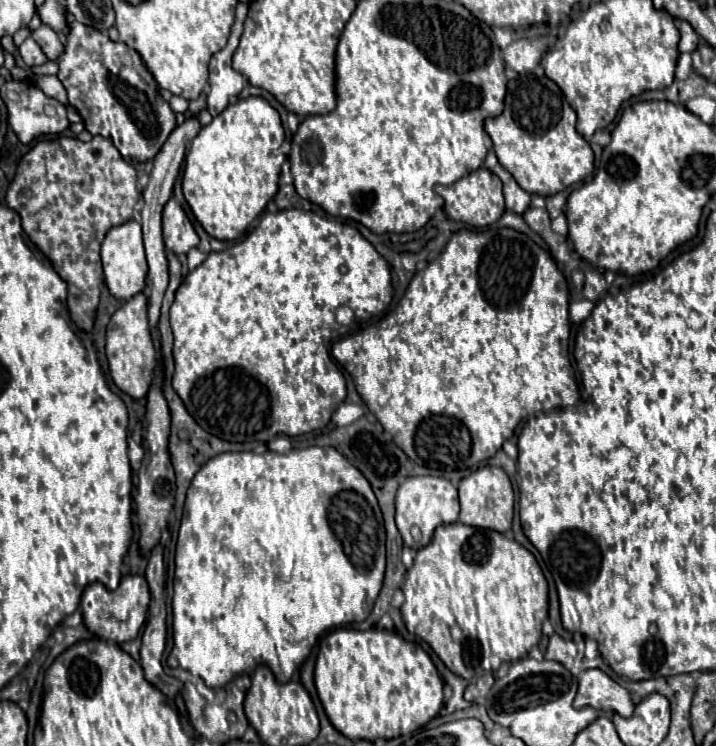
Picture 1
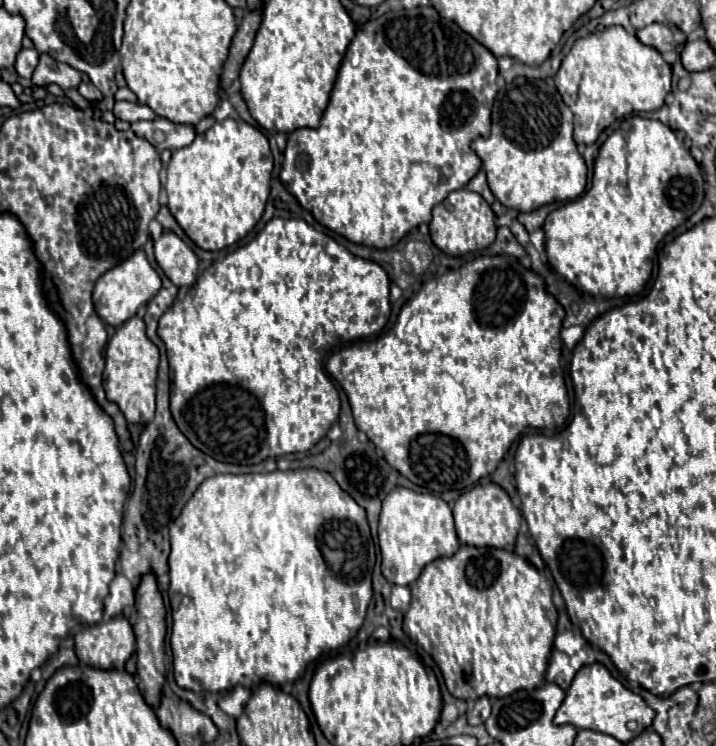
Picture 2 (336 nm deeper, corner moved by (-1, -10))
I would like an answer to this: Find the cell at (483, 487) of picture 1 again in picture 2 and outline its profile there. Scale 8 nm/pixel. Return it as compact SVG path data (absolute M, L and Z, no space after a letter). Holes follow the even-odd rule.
M494 482L478 484L472 490L464 492L454 504L454 522L458 538L470 546L494 546L494 548L512 548L516 542L518 528L522 524L520 510L512 504L506 490Z

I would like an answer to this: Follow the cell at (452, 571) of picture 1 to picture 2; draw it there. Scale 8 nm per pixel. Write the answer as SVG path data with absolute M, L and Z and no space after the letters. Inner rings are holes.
M462 544L458 548L458 552L450 558L438 558L434 562L430 562L422 574L418 576L416 582L410 584L412 590L412 602L408 612L404 614L404 632L414 638L438 664L446 688L454 698L462 698L462 700L476 700L480 696L496 696L502 698L506 694L512 694L516 690L534 690L544 682L544 672L546 672L546 662L548 662L548 654L552 650L552 642L554 642L554 634L556 634L557 610L552 601L552 586L548 578L534 568L530 562L526 562L524 556L518 556L516 552L508 552L502 548L476 548L476 546L468 546Z

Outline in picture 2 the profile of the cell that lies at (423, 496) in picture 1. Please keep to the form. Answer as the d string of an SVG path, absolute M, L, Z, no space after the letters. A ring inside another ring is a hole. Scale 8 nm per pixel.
M396 488L384 498L378 538L382 550L382 574L392 584L412 584L426 564L454 554L460 546L449 504L436 494L410 488Z

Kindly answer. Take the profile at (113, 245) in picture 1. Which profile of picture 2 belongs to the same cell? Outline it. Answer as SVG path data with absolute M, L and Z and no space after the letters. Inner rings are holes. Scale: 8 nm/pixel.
M136 250L128 260L102 274L94 286L94 308L98 316L110 326L120 326L126 318L132 318L142 304L146 304L160 290L160 276L150 266L144 250Z

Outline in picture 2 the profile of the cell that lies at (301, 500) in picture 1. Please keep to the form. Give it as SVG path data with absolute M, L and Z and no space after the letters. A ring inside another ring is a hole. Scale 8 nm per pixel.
M318 468L274 470L268 474L216 474L206 478L182 508L170 526L170 606L172 606L172 654L176 684L194 692L228 692L236 684L254 690L260 682L280 686L304 674L306 666L322 654L328 654L352 640L366 616L372 600L372 570L376 564L374 542L366 520L366 510L346 494L332 474Z

